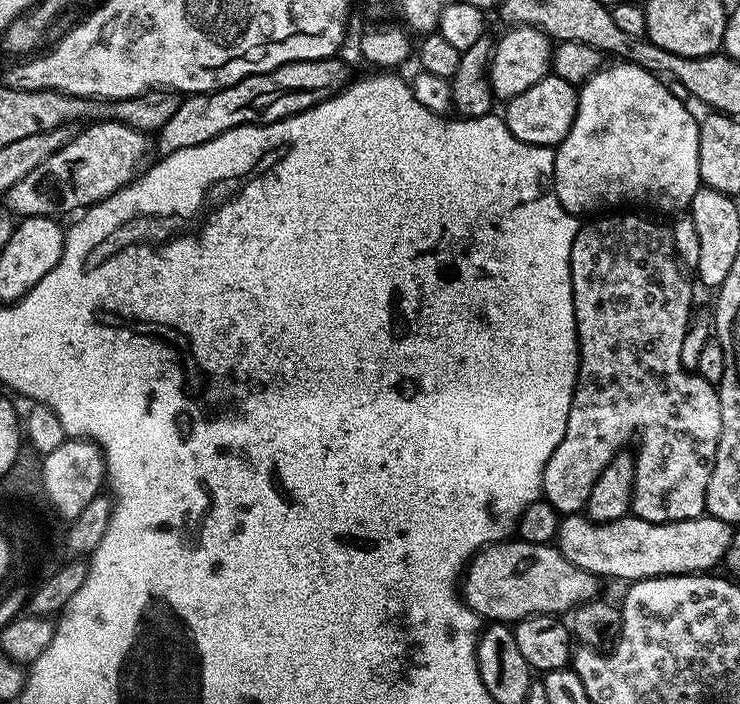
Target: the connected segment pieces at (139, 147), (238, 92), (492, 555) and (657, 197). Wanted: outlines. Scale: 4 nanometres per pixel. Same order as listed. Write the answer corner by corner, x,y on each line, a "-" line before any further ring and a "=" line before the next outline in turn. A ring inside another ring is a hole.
107,118
89,124
92,125
82,129
77,136
75,133
57,152
50,154
40,166
34,166
30,174
3,193
2,200
8,203
9,213
20,218
56,218
59,212
72,212
75,208
87,210
132,183
144,156
145,133
=
340,58
299,60
269,72
247,76
242,78
242,82
217,92
185,95
170,122
163,124
155,133
156,148
160,151
159,155
165,157
190,146
202,146
210,142
210,138
243,124
273,124
275,120
284,120
337,96
349,83
348,68
=
509,538
480,549
466,565
462,576
462,599
477,616
488,622
519,622
528,617
568,614
597,595
597,577
566,559
552,544
531,544
=
616,62
613,68
601,67
589,77
579,89
576,102
576,117
574,126
570,126
570,134
555,149
556,169
554,180
556,182
556,193
567,212
571,212
577,218
587,217
589,214
600,214
605,210
616,210
619,204
637,204
637,209
653,208
656,212
676,212
680,214
691,205
696,191
702,186
700,183
700,171
698,170
698,142
700,141
700,125
697,117
692,117
692,112
667,88
669,85
663,79
646,70
639,68
637,64
627,62

